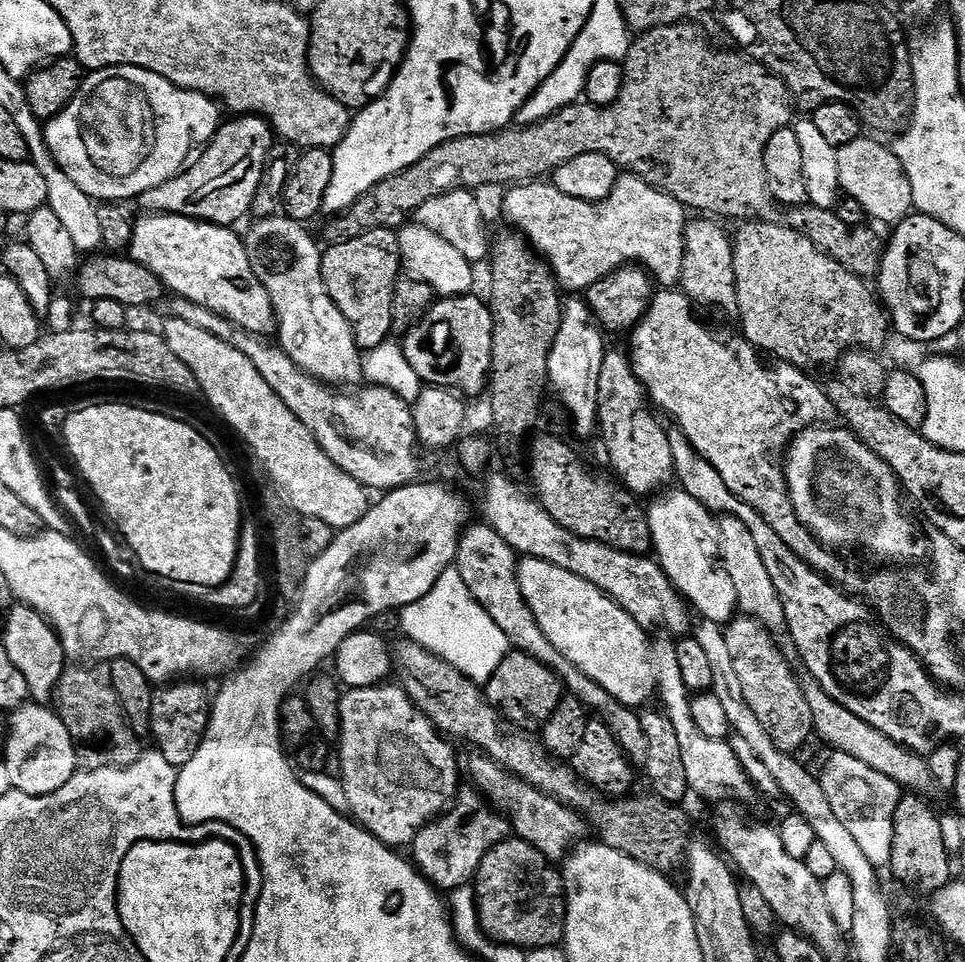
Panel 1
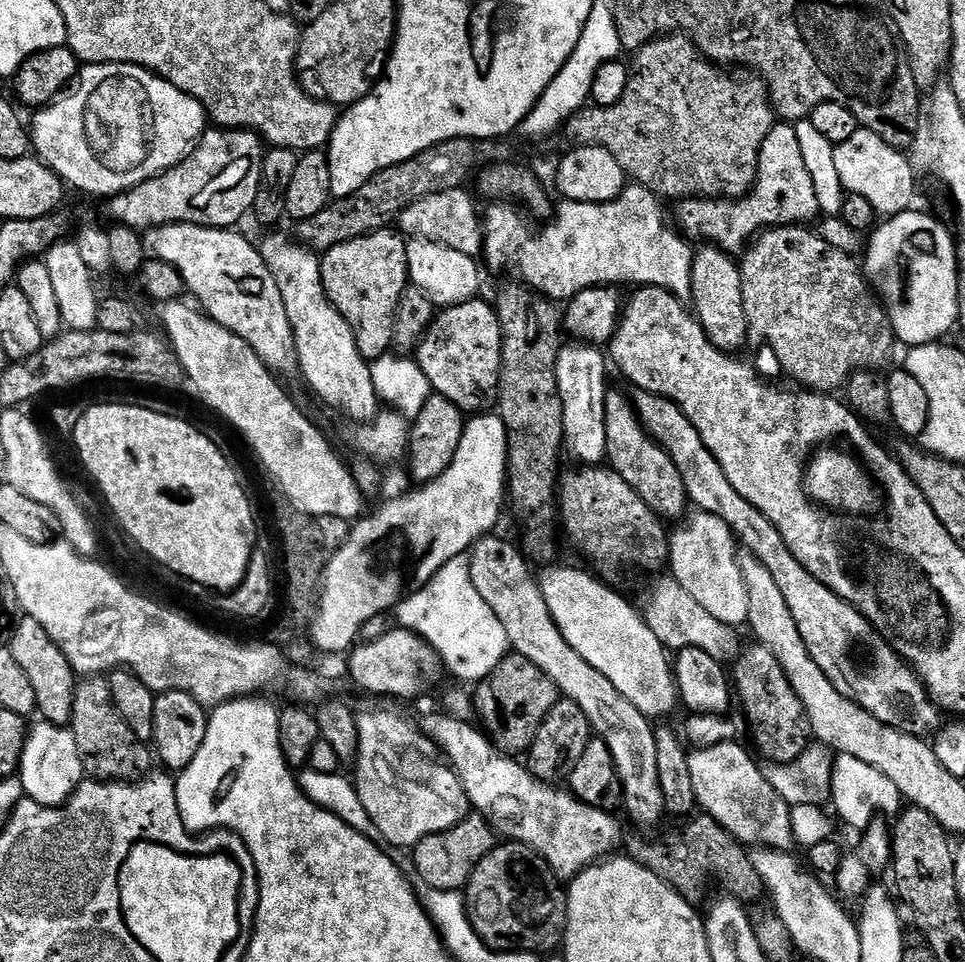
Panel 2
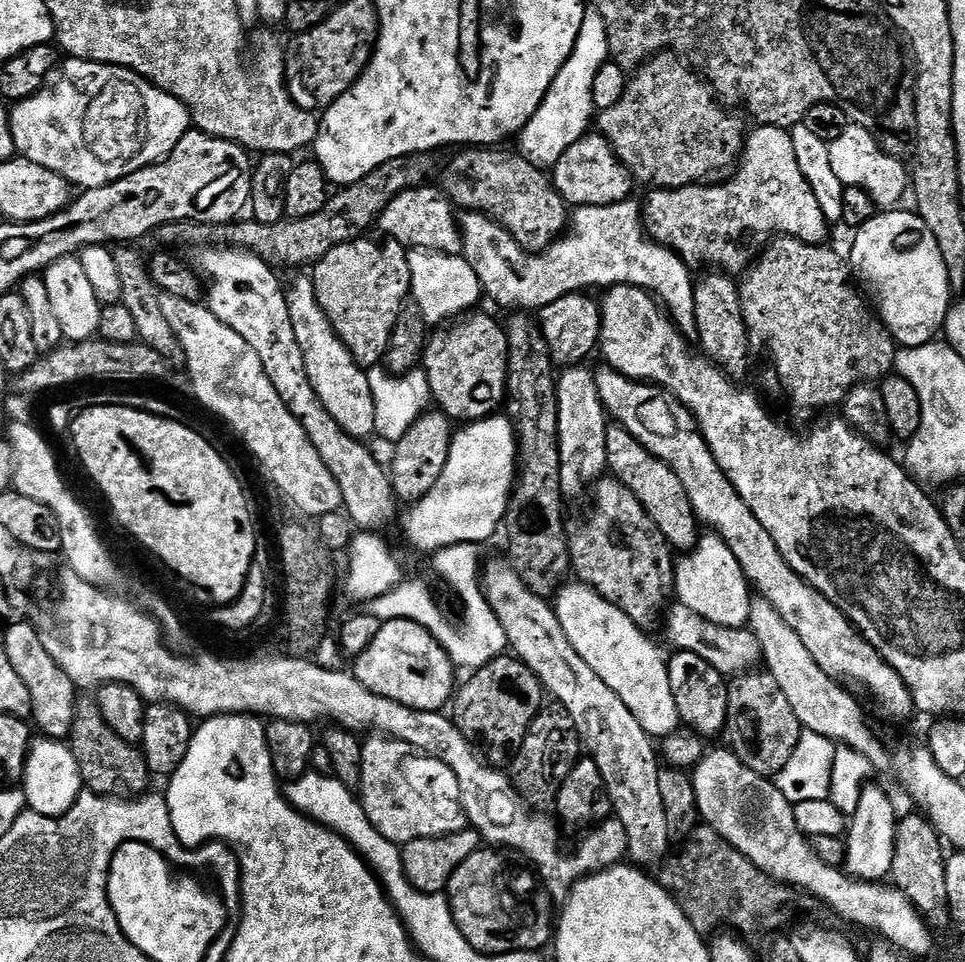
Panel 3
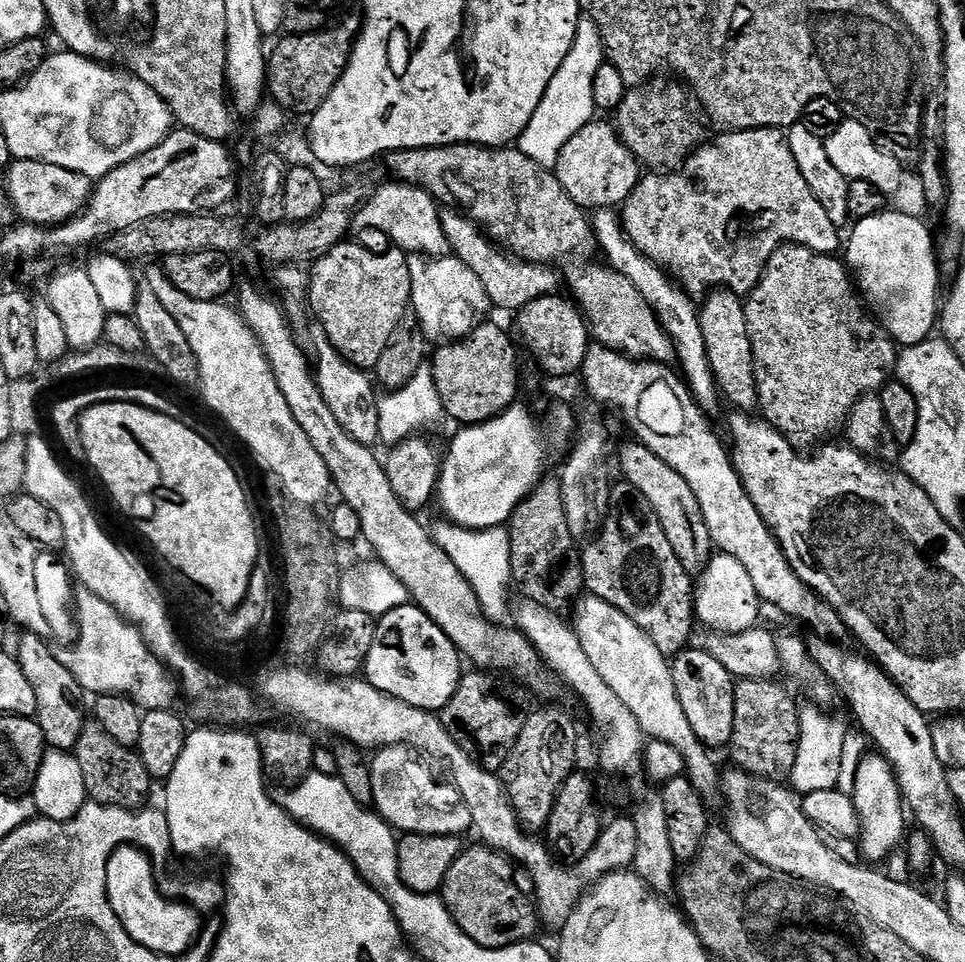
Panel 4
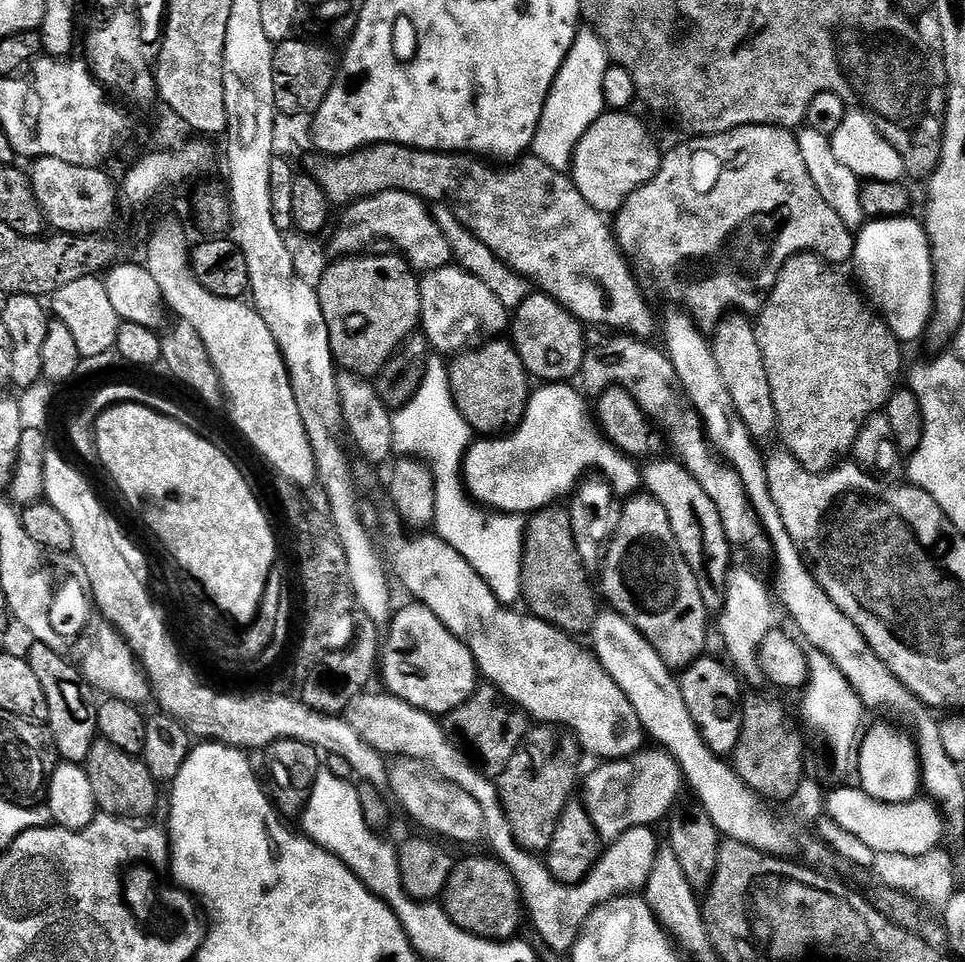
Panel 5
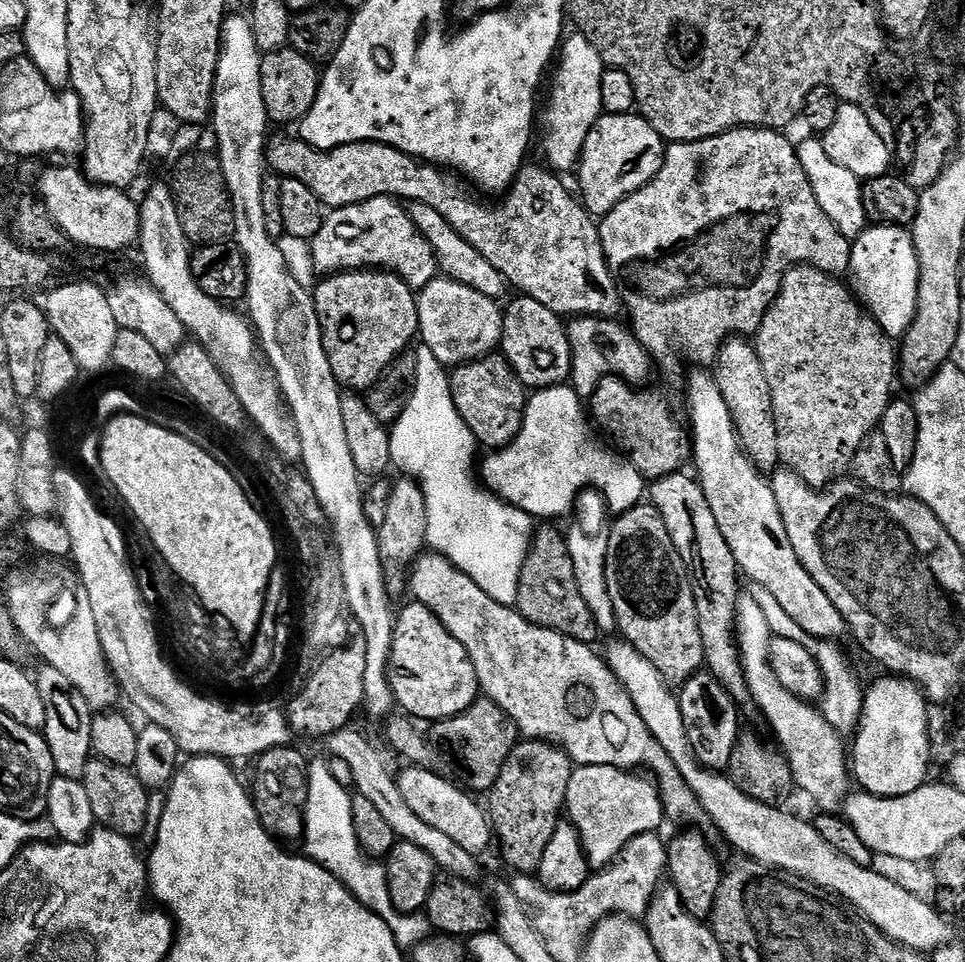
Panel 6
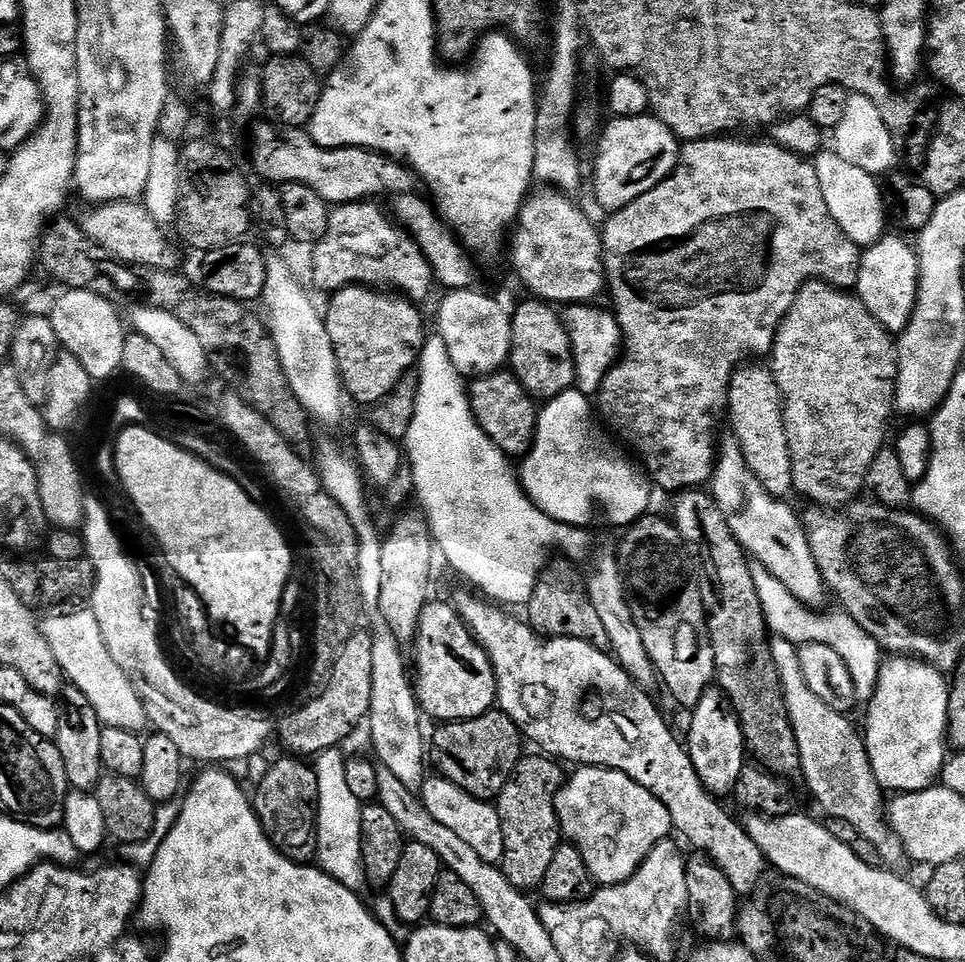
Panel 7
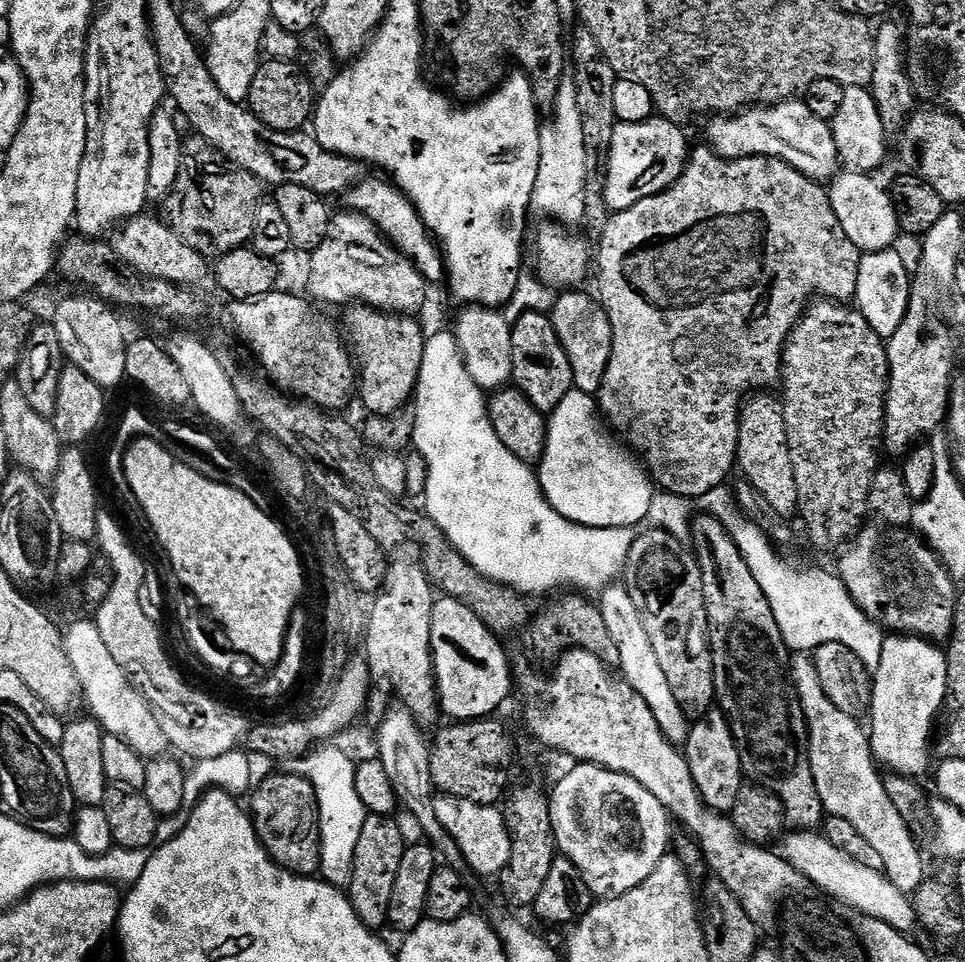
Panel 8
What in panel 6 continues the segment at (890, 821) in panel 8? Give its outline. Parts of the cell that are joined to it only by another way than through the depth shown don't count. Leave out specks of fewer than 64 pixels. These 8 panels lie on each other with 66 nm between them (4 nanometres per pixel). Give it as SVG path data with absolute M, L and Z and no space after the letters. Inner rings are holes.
M771 627L745 630L740 644L745 685L755 704L761 708L769 724L774 726L778 741L791 766L797 789L806 792L823 813L839 813L847 803L852 789L850 754L845 737L830 724L824 713L784 686L771 660L774 636Z

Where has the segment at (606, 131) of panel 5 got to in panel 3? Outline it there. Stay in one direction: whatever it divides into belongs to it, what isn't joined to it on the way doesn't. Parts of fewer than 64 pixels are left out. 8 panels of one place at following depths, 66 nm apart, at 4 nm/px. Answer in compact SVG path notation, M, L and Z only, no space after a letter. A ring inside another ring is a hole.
M587 134L574 142L556 163L554 173L554 183L560 196L572 206L606 206L627 200L633 195L634 177L603 134Z

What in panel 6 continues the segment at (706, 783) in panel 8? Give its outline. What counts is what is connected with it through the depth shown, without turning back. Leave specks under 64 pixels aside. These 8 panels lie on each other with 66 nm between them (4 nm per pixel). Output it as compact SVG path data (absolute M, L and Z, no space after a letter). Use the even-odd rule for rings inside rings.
M708 670L698 672L696 676L683 685L683 688L684 693L680 692L678 699L683 708L685 719L690 722L694 732L694 727L696 727L696 732L700 735L700 744L704 747L703 763L712 770L727 769L731 765L732 755L736 749L736 742L742 735L742 727L740 728L740 708L736 705L737 697L729 692L728 685L719 676Z

